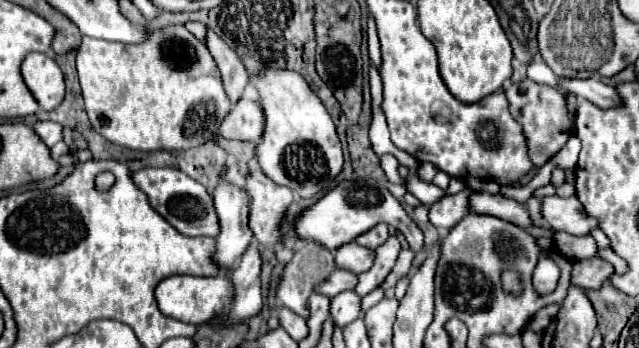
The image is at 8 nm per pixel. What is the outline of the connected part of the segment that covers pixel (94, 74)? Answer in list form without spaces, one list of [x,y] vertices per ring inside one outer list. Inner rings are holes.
[[[170,26],[148,34],[150,38],[142,42],[142,46],[122,46],[122,42],[106,42],[84,36],[82,46],[78,48],[76,54],[76,66],[78,66],[78,78],[92,130],[118,146],[132,150],[146,150],[146,152],[188,150],[214,140],[214,134],[218,134],[222,120],[230,112],[230,100],[222,88],[218,68],[208,48],[200,40],[196,40],[184,26]],[[176,38],[182,38],[180,40],[182,50],[194,52],[196,58],[192,64],[174,68],[172,64],[162,62],[162,50]]]

